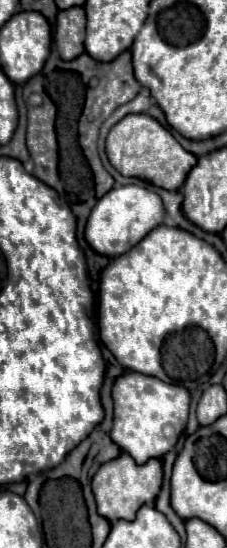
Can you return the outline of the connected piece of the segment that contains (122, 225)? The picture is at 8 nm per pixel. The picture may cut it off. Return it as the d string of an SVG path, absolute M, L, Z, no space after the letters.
M141 185L113 187L93 207L87 227L85 227L85 239L97 253L117 257L117 255L129 251L133 245L137 245L153 227L161 225L163 215L165 215L165 209L163 209L161 197L157 193L153 193Z

